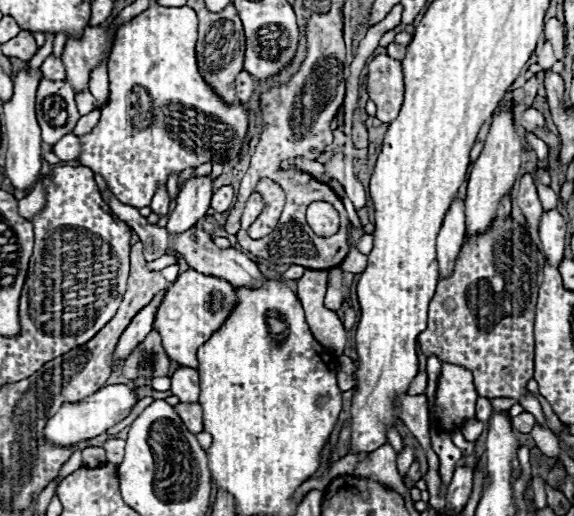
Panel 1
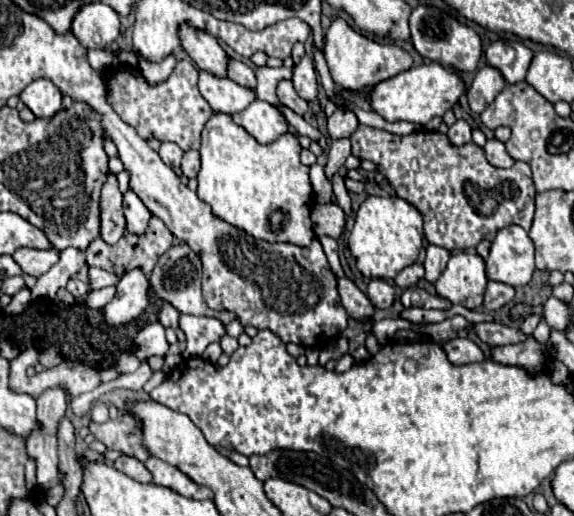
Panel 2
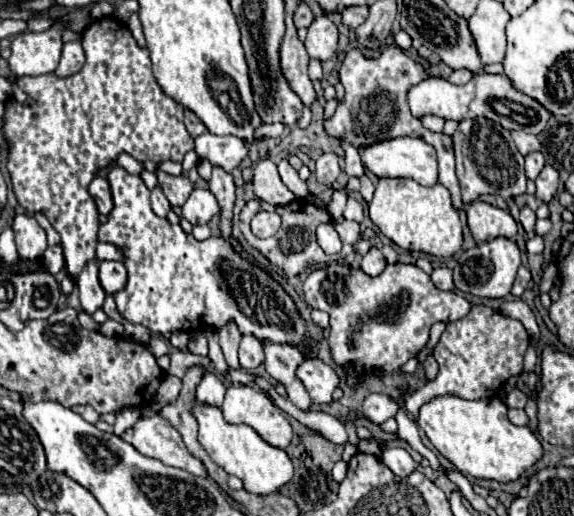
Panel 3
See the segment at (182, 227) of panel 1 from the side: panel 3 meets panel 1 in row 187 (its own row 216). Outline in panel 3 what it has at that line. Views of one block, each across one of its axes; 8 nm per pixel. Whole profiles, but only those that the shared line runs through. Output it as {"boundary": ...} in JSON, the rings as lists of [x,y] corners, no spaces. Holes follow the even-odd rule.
{"boundary":[[[196,188],[182,206],[182,216],[192,224],[204,224],[218,212],[220,212],[218,198],[210,190],[202,188]]]}

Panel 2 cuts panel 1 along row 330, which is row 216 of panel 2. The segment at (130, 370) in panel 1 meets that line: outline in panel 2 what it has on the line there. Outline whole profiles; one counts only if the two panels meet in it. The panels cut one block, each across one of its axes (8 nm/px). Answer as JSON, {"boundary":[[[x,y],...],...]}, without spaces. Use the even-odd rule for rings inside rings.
{"boundary":[[[156,216],[150,218],[148,222],[148,230],[144,234],[130,234],[130,232],[124,232],[124,236],[116,242],[116,244],[106,244],[104,240],[96,238],[88,248],[86,248],[86,260],[88,260],[88,266],[98,266],[98,268],[104,268],[116,276],[122,276],[124,272],[130,272],[134,268],[140,268],[146,276],[152,272],[156,260],[172,246],[172,234],[170,230],[164,226],[164,222]]]}

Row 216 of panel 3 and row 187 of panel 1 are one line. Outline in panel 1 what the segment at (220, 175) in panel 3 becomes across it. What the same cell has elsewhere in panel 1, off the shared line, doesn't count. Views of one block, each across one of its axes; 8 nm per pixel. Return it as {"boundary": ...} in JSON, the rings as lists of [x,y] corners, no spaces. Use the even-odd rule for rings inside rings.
{"boundary":[[[222,186],[220,190],[214,192],[212,196],[212,208],[216,212],[226,212],[232,204],[232,198],[234,198],[234,192],[232,192],[232,186]]]}

